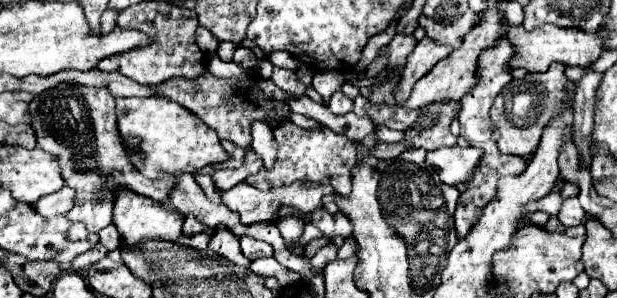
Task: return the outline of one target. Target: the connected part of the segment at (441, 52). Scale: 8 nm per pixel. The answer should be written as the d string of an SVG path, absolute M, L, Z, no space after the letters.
M429 38L419 40L415 50L407 56L403 76L399 76L399 88L395 90L395 102L403 104L403 100L407 100L407 96L411 94L411 84L415 84L415 80L421 80L439 60L443 60L449 54L451 54L449 46L439 46Z

